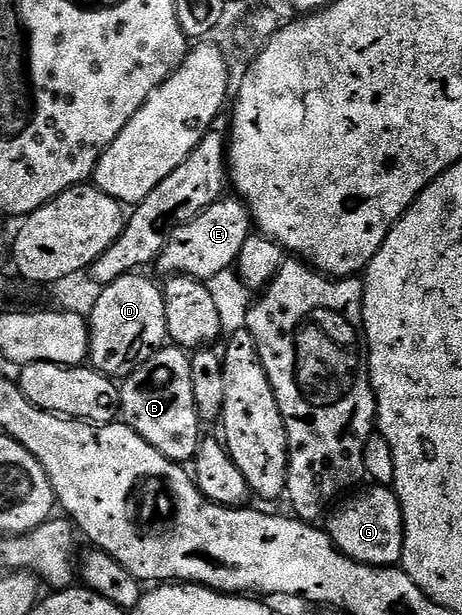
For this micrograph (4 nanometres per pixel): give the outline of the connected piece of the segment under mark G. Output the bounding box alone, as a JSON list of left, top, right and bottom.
[328,488,405,567]

